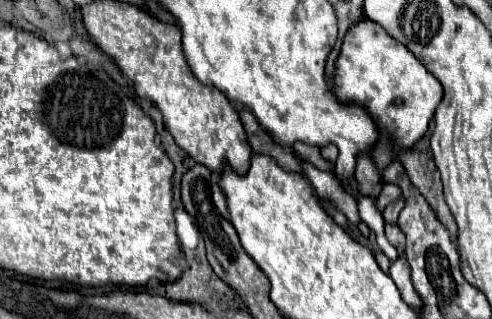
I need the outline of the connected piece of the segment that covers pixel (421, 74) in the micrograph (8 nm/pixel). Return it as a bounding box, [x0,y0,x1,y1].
[335,18,443,170]

